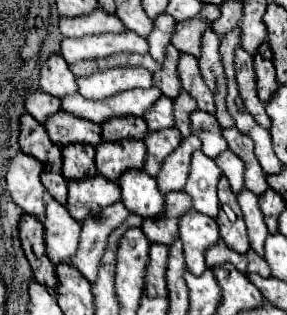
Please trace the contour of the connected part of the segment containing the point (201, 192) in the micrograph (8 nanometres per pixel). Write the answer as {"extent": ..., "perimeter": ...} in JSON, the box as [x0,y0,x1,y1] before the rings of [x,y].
{"extent":[186,150,222,218],"perimeter":[[[200,150],[194,152],[192,170],[190,170],[190,178],[186,184],[186,192],[194,200],[194,210],[198,210],[206,216],[218,218],[220,204],[218,204],[216,188],[218,188],[220,176],[222,176],[222,170],[218,168],[218,164],[214,160],[210,160]]]}

